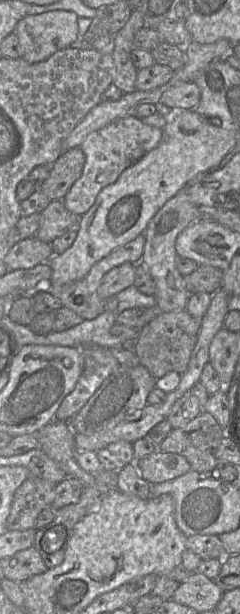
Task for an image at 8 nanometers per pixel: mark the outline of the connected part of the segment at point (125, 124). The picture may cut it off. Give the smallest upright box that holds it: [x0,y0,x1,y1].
[62,115,162,217]

